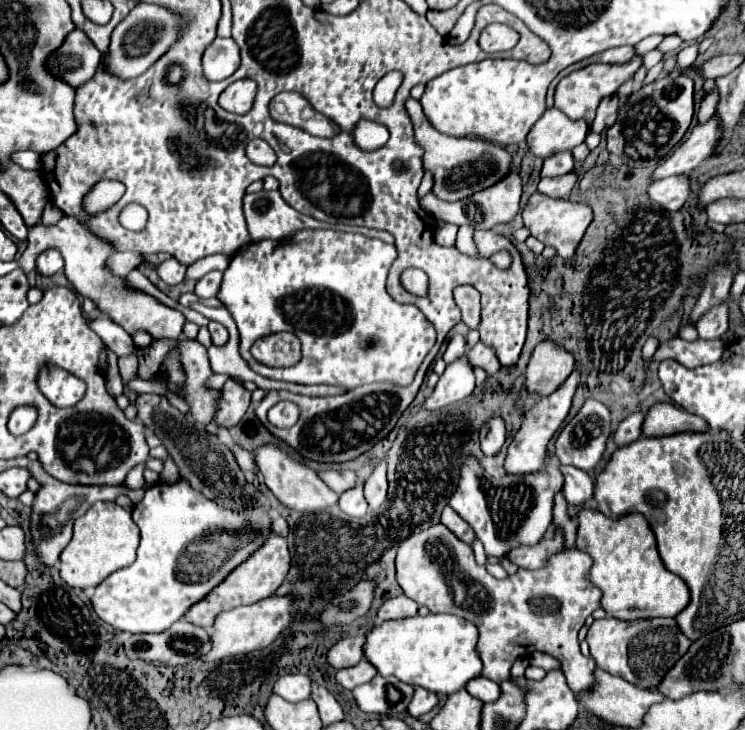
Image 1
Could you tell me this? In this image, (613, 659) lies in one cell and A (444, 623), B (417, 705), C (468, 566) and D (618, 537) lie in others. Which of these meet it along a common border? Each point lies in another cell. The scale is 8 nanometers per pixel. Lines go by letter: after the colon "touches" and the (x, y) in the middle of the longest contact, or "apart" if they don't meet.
A: apart
B: apart
C: touches (594, 661)
D: touches (640, 618)

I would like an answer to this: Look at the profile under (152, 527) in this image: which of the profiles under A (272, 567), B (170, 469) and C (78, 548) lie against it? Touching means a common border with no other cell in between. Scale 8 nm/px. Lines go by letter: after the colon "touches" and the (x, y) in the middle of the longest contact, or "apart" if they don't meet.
A: touches (228, 575)
B: touches (168, 482)
C: touches (135, 551)

